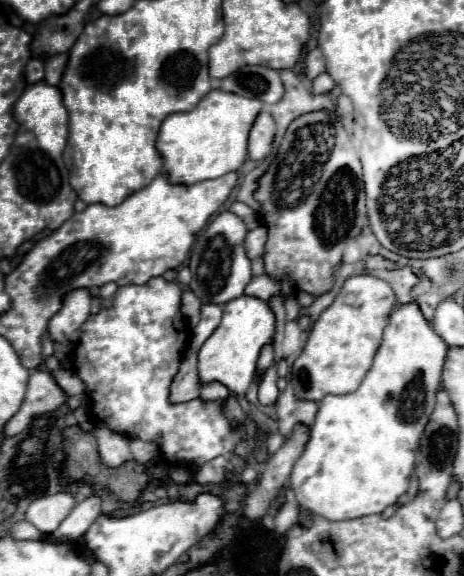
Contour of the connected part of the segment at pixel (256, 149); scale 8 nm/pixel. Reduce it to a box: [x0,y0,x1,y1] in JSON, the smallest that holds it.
[249,112,275,162]

